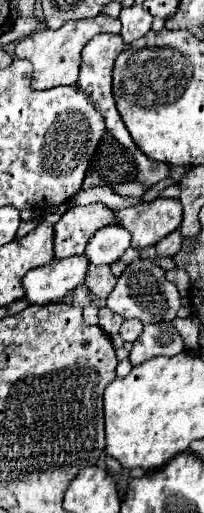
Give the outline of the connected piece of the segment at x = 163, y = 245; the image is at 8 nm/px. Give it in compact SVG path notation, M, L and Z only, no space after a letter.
M179 228L175 232L171 232L169 236L165 236L163 240L157 242L157 254L159 256L175 256L175 252L179 252L183 242L183 236L179 232Z

